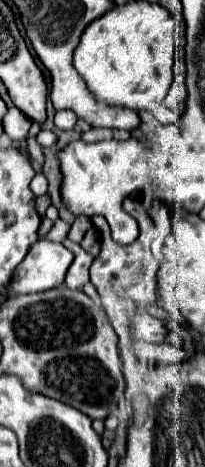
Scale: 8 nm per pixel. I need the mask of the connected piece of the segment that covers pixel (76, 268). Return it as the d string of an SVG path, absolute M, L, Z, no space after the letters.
M63 241L65 247L69 247L75 253L75 261L71 263L69 271L67 271L67 279L65 285L69 289L83 289L83 285L89 281L89 267L93 265L95 257L91 253L87 253L81 245L73 243L73 241Z

